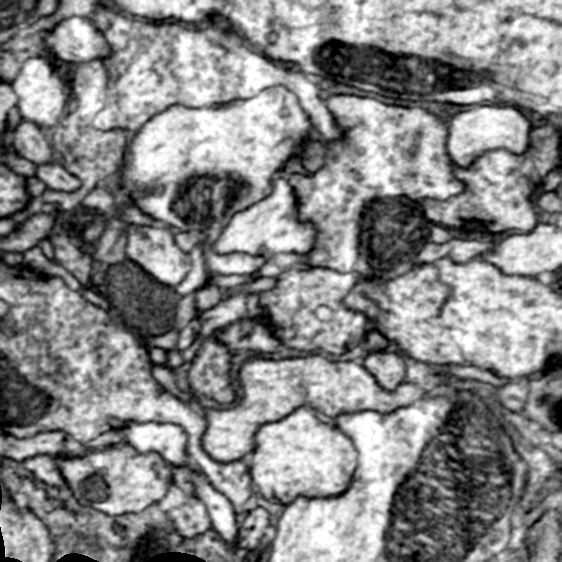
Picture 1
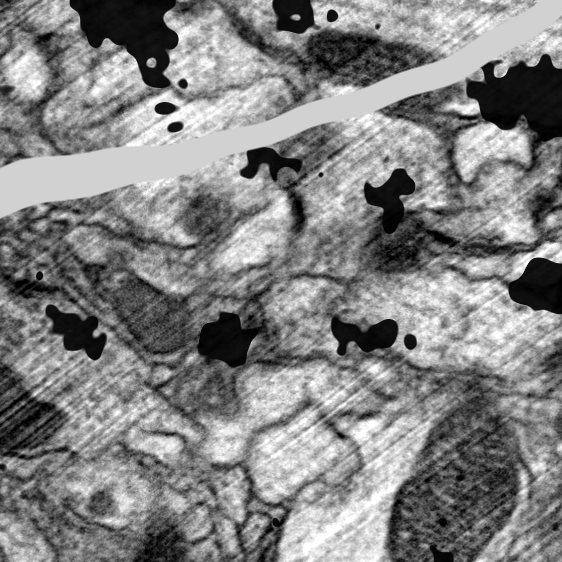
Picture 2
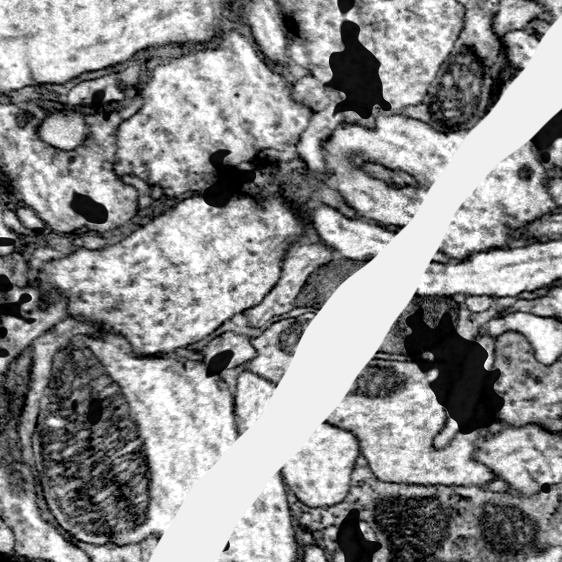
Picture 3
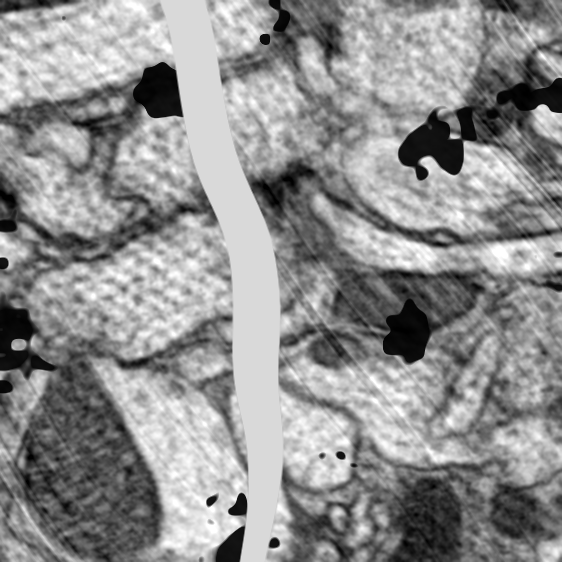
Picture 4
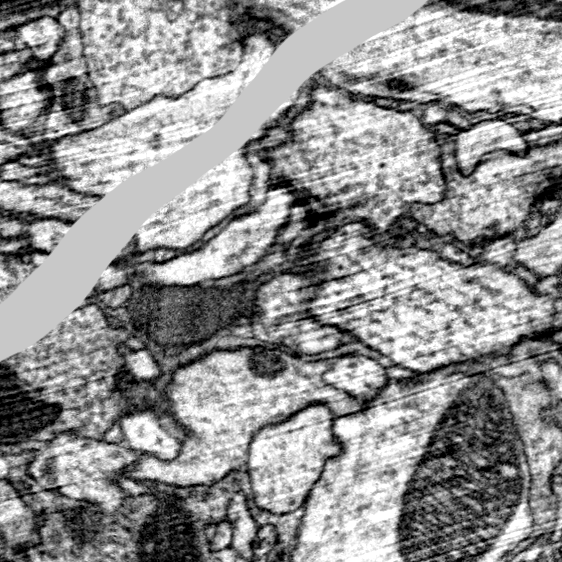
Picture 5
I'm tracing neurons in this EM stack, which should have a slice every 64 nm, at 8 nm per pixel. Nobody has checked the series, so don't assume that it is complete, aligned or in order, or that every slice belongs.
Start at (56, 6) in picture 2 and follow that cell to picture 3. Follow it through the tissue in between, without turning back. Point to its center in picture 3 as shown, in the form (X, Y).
(512, 14)

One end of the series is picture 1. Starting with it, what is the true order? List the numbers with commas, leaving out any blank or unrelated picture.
1, 2, 5, 4, 3

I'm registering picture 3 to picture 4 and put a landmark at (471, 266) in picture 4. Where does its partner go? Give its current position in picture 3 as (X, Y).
(456, 283)

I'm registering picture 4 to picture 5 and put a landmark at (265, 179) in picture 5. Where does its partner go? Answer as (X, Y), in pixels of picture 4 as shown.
(322, 164)

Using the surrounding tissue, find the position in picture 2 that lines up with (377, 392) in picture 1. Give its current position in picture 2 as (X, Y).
(379, 398)

